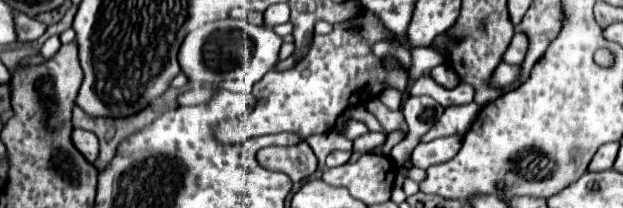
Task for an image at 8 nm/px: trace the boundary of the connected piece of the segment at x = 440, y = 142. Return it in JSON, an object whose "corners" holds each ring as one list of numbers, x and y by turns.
{"corners":[[449,135,449,137,433,139,429,143,419,143,411,153,413,165,427,169,429,165,451,159,461,149,461,139,463,139,461,135]]}

